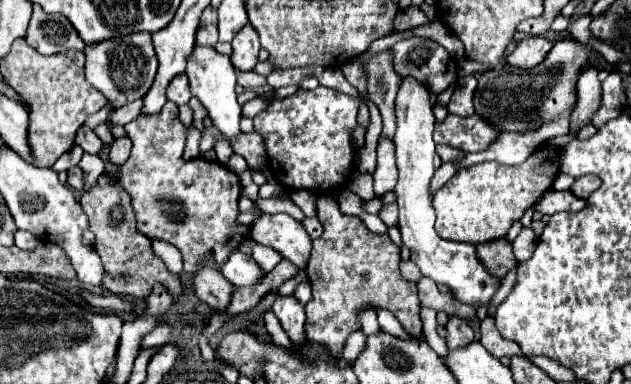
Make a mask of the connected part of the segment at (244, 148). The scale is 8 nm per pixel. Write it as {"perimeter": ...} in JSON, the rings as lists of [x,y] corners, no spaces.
{"perimeter":[[[257,132],[251,134],[241,134],[237,140],[229,140],[231,148],[235,154],[241,154],[249,166],[265,166],[267,164],[267,154],[265,154],[265,144],[263,138]]]}

